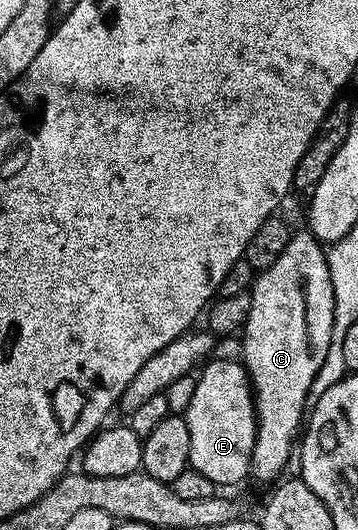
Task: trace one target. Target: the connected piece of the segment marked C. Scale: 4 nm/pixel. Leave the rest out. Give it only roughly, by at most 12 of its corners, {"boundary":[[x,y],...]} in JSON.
{"boundary":[[295,233],[240,331],[258,417],[250,464],[295,453],[332,344],[323,243]]}

